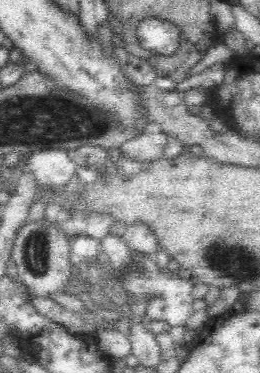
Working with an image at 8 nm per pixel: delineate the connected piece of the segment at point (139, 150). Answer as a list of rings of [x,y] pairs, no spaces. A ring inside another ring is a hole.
[[[143,132],[137,137],[123,142],[118,148],[120,155],[133,161],[152,162],[163,157],[165,148],[179,147],[173,144],[163,132]]]

